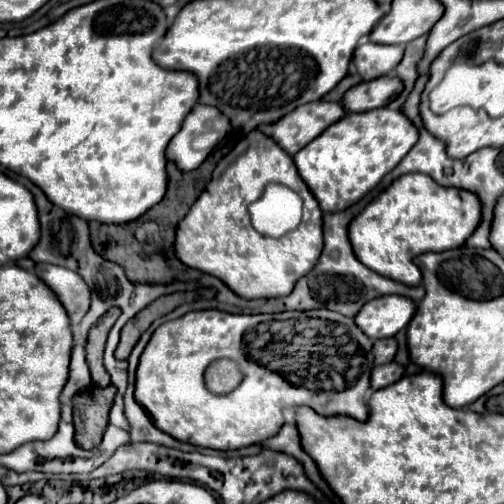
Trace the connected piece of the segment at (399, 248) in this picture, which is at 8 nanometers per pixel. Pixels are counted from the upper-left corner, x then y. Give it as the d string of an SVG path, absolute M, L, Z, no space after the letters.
M404 174L350 222L350 242L358 260L362 260L362 264L372 268L374 272L408 286L416 286L422 282L422 274L414 264L414 258L424 252L442 252L462 246L472 230L476 230L476 224L480 224L480 208L480 198L472 196L470 192L434 184L434 180L426 174Z

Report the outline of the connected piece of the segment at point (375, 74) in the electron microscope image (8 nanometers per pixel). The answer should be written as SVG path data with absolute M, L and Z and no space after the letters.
M364 42L356 48L352 64L358 68L362 80L374 80L390 74L402 60L406 46L384 46L376 42Z

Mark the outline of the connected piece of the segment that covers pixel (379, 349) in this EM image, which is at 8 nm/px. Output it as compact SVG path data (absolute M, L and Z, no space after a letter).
M382 338L382 340L376 340L376 342L374 342L374 358L376 358L376 364L392 362L394 356L396 356L396 350L398 350L396 338Z

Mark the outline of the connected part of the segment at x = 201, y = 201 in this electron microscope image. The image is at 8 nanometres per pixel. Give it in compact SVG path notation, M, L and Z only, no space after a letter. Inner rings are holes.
M252 130L216 166L214 174L216 176L212 176L190 212L178 224L178 258L190 268L220 278L242 298L276 298L290 294L294 284L316 266L324 246L322 210L306 182L300 178L294 160L270 136ZM270 182L286 184L304 198L304 222L278 240L258 234L252 228L248 214L248 204L258 200L264 186Z

